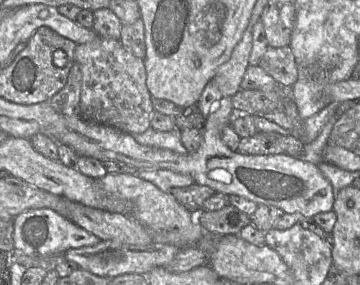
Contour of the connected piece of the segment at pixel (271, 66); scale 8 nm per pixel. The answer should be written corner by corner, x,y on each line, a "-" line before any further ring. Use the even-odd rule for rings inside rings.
268,46
258,65
282,88
292,88
298,79
298,66
290,46

